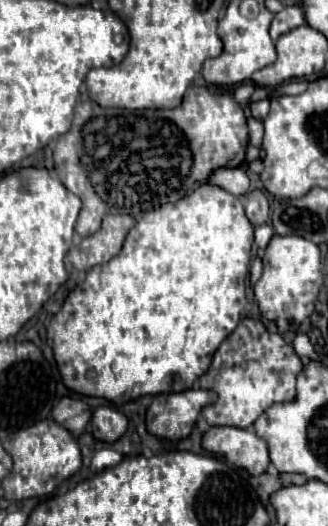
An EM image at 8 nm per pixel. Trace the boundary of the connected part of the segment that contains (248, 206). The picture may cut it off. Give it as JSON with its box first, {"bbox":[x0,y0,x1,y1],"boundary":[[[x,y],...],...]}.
{"bbox":[245,191,269,227],"boundary":[[[251,191],[245,201],[245,211],[253,227],[261,227],[269,221],[269,201],[263,191]]]}

